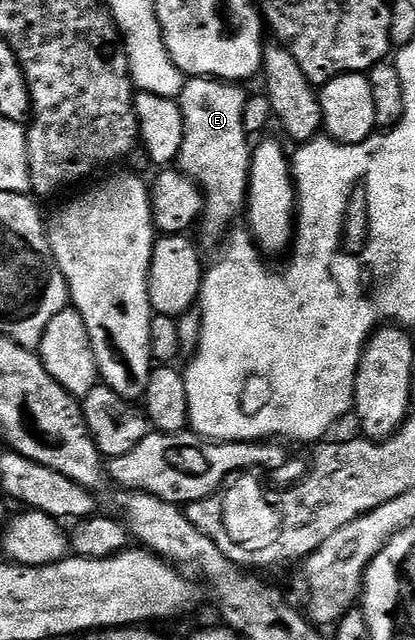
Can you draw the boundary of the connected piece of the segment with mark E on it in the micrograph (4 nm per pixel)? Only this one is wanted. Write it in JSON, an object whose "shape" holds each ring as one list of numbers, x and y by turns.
{"shape":[[216,78,186,79,179,103,183,114,185,138,176,163,180,171,201,187,205,211,201,213,199,229,209,240,228,237,233,224,242,219,249,194,249,166,253,163,250,133,243,124,247,99,242,85]]}

